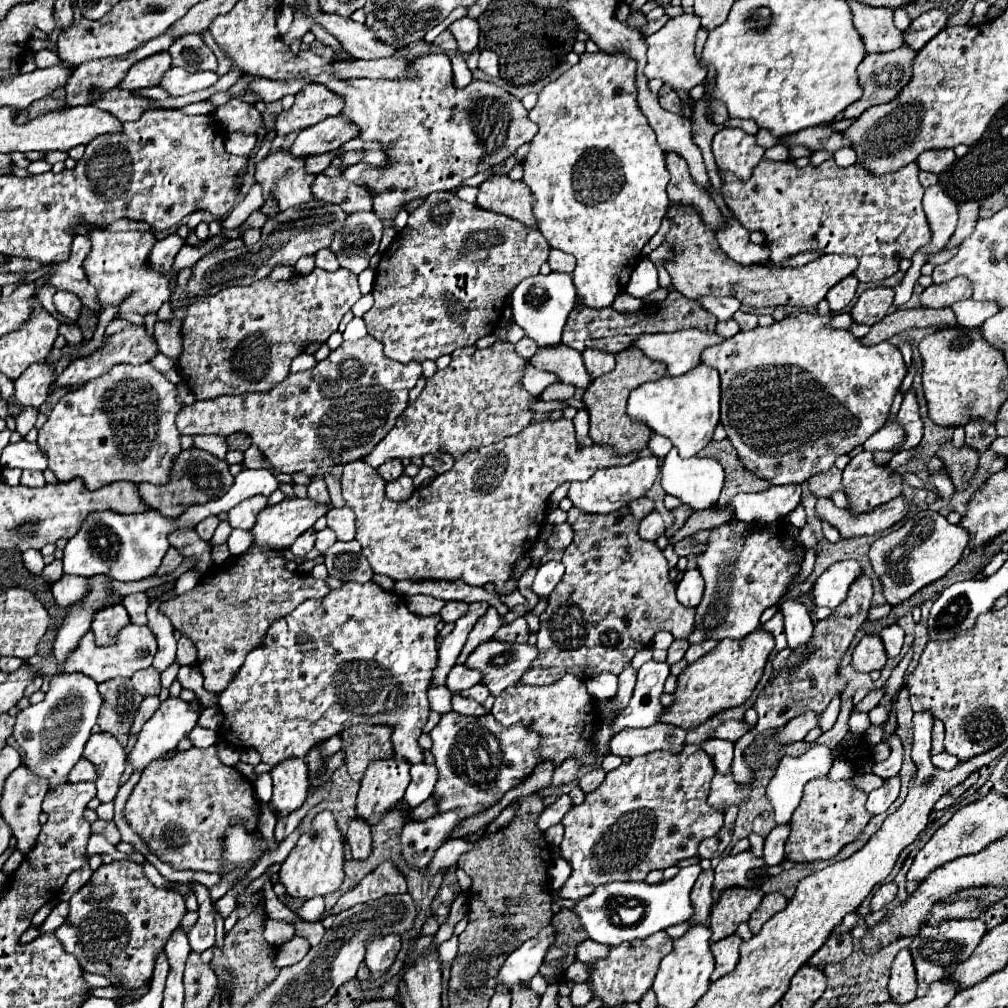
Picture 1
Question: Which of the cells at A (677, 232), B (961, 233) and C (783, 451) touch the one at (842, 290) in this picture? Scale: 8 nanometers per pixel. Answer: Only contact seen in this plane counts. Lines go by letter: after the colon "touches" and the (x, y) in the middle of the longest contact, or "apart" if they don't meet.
A: touches (837, 283)
B: apart
C: touches (829, 305)

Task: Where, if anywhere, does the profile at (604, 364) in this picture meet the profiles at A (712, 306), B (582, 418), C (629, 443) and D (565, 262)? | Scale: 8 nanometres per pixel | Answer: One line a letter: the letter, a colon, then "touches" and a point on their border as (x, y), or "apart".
A: apart
B: apart
C: touches (609, 371)
D: apart

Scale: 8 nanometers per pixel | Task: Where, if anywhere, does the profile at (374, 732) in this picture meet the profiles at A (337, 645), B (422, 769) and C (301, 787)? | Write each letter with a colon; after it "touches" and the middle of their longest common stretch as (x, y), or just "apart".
A: touches (374, 724)
B: apart
C: apart

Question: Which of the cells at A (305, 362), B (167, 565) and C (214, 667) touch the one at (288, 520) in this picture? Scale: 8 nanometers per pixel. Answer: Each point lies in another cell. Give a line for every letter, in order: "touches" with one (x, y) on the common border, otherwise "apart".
A: apart
B: apart
C: touches (266, 545)

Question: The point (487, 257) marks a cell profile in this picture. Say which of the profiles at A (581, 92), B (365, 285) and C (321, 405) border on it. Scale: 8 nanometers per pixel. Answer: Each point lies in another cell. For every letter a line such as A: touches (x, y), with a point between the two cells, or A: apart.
A: touches (544, 237)
B: touches (373, 282)
C: touches (388, 356)

